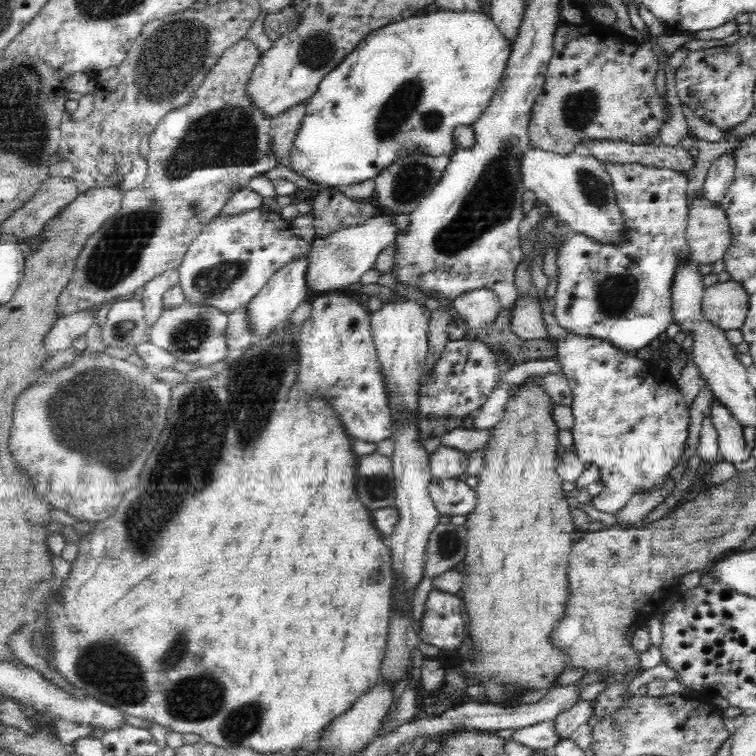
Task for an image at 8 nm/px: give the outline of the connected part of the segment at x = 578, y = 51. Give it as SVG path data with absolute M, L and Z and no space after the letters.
M584 16L580 24L570 26L561 22L552 42L552 56L543 89L532 107L529 122L531 146L546 152L568 154L574 150L575 144L584 139L654 144L654 140L660 138L660 128L664 124L664 112L656 89L659 64L658 55L649 44L634 44L620 37L616 31L610 34L608 26L588 16Z

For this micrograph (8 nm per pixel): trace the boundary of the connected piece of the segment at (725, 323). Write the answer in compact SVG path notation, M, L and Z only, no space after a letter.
M721 279L705 288L703 315L722 331L740 329L745 322L748 295L740 283Z

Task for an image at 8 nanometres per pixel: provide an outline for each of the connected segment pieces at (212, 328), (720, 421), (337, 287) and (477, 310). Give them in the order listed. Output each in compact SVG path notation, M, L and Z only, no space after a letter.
M184 301L180 306L164 308L152 330L149 341L161 349L186 362L210 367L228 356L229 346L226 344L227 314L213 306Z
M714 396L711 422L718 433L718 452L725 461L742 462L750 458L746 450L742 427L737 418Z
M381 211L360 226L347 227L329 236L312 239L310 252L306 256L306 292L321 295L331 291L342 292L359 282L361 276L371 270L379 252L396 239L397 228L392 216L393 214Z
M490 289L465 292L458 295L451 304L458 313L460 324L473 330L491 326L502 310L499 296Z

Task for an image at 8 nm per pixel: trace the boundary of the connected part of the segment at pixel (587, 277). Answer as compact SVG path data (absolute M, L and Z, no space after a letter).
M602 163L612 177L625 231L616 244L600 244L582 234L571 234L560 244L556 258L558 285L553 296L553 314L559 325L570 334L603 339L627 354L633 354L650 345L674 323L671 313L672 282L675 271L691 258L685 238L689 218L686 174L641 163Z

